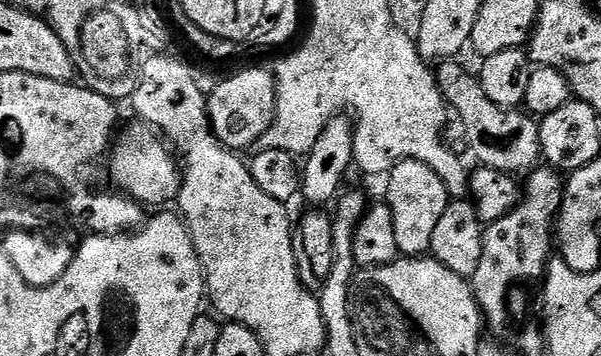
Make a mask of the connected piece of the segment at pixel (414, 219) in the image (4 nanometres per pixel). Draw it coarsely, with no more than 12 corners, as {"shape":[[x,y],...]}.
{"shape":[[425,162],[391,169],[400,257],[426,257],[451,205],[445,182]]}

